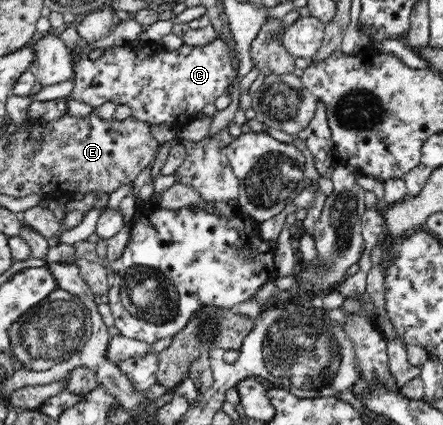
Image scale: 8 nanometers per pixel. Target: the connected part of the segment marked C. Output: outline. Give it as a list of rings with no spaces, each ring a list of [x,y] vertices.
[[[221,39],[214,40],[202,47],[192,47],[186,44],[166,52],[152,48],[126,48],[126,46],[113,46],[95,61],[86,58],[72,58],[72,68],[75,72],[71,96],[50,101],[32,101],[28,106],[28,116],[32,120],[56,120],[67,112],[66,101],[71,97],[90,106],[100,106],[106,100],[114,100],[116,104],[128,104],[132,108],[131,115],[136,120],[148,124],[168,124],[172,128],[179,128],[194,120],[196,114],[201,112],[206,104],[213,103],[218,96],[226,92],[226,88],[236,76],[236,69],[232,64],[231,50]]]

